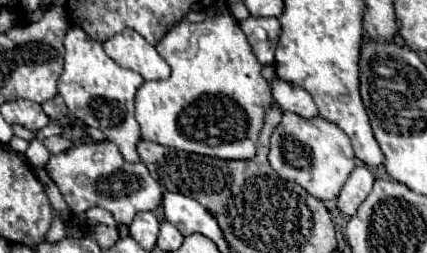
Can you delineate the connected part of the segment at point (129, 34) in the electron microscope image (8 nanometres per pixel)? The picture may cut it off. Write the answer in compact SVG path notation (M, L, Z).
M131 28L103 42L103 48L107 48L107 56L111 56L121 68L135 70L145 80L165 80L171 74L171 68L157 54L155 46Z

